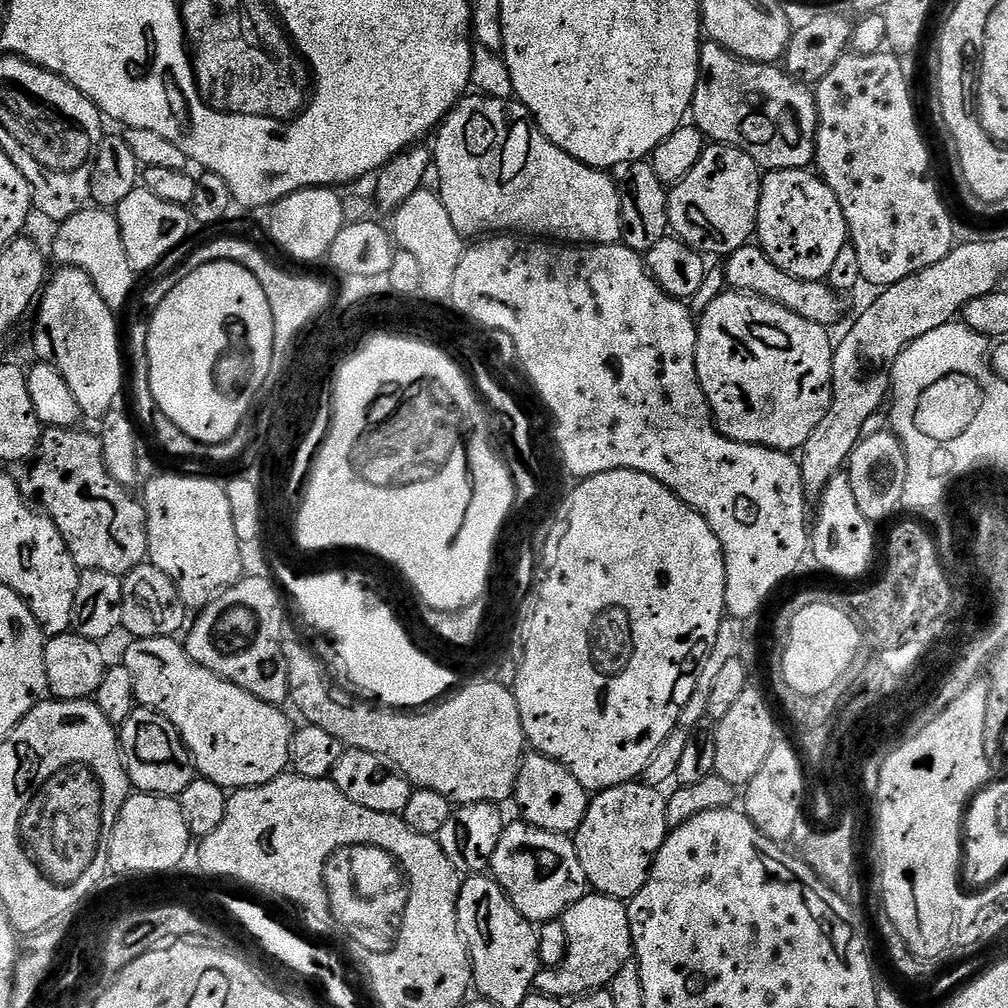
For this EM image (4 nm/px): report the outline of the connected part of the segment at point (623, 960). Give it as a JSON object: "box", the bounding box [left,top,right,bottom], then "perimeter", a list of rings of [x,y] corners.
{"box":[535,894,634,998],"perimeter":[[[589,894],[564,911],[562,923],[568,943],[566,958],[557,968],[541,970],[536,975],[535,987],[543,995],[557,998],[575,998],[585,992],[607,989],[614,974],[634,956],[628,904],[609,896]]]}

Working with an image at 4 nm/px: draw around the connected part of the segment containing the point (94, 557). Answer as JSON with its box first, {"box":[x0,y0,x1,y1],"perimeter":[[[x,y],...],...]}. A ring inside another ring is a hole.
{"box":[18,427,148,577],"perimeter":[[[79,427],[50,428],[41,435],[36,453],[27,465],[28,473],[18,483],[25,497],[40,496],[43,511],[58,526],[76,567],[83,570],[106,570],[106,574],[125,577],[148,560],[148,519],[144,505],[131,496],[125,485],[118,483],[106,470],[102,442],[95,431],[80,432]]]}

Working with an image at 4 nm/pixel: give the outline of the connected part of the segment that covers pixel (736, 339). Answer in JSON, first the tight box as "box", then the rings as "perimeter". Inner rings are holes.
{"box":[696,290,834,453],"perimeter":[[[725,290],[706,310],[699,313],[696,329],[696,369],[702,390],[708,399],[708,406],[712,409],[712,418],[716,421],[716,429],[726,438],[737,440],[740,444],[757,444],[763,448],[773,448],[779,452],[795,453],[803,448],[806,438],[814,434],[818,422],[826,418],[826,410],[830,410],[832,401],[832,354],[834,340],[828,337],[829,329],[822,324],[815,324],[790,310],[786,306],[778,306],[772,300],[761,296],[753,296],[751,292]]]}

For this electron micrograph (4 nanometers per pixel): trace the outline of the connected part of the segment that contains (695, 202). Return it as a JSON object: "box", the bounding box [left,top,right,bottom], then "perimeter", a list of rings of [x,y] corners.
{"box":[669,143,762,258],"perimeter":[[[709,143],[694,170],[669,191],[669,229],[695,252],[727,258],[753,239],[761,183],[762,169],[750,154],[729,144]]]}

